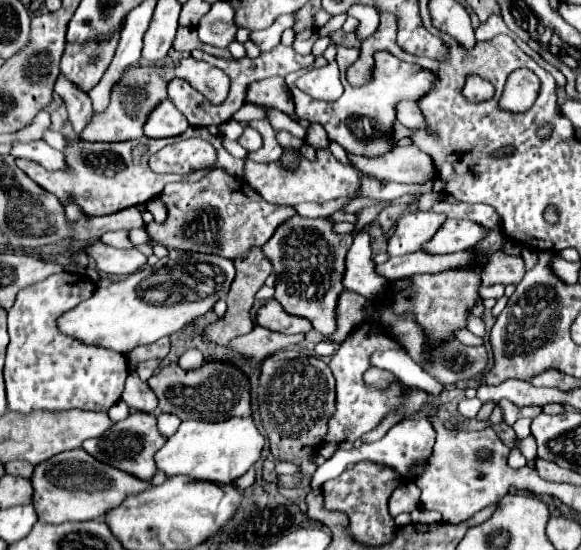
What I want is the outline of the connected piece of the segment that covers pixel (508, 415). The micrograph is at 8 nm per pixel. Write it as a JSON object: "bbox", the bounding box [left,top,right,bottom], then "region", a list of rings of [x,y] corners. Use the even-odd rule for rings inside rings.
{"bbox":[498,399,540,425],"region":[[[502,399],[498,405],[502,409],[504,423],[508,423],[508,425],[514,425],[522,417],[536,417],[540,413],[540,407],[516,407],[514,403],[510,403],[506,399]]]}

